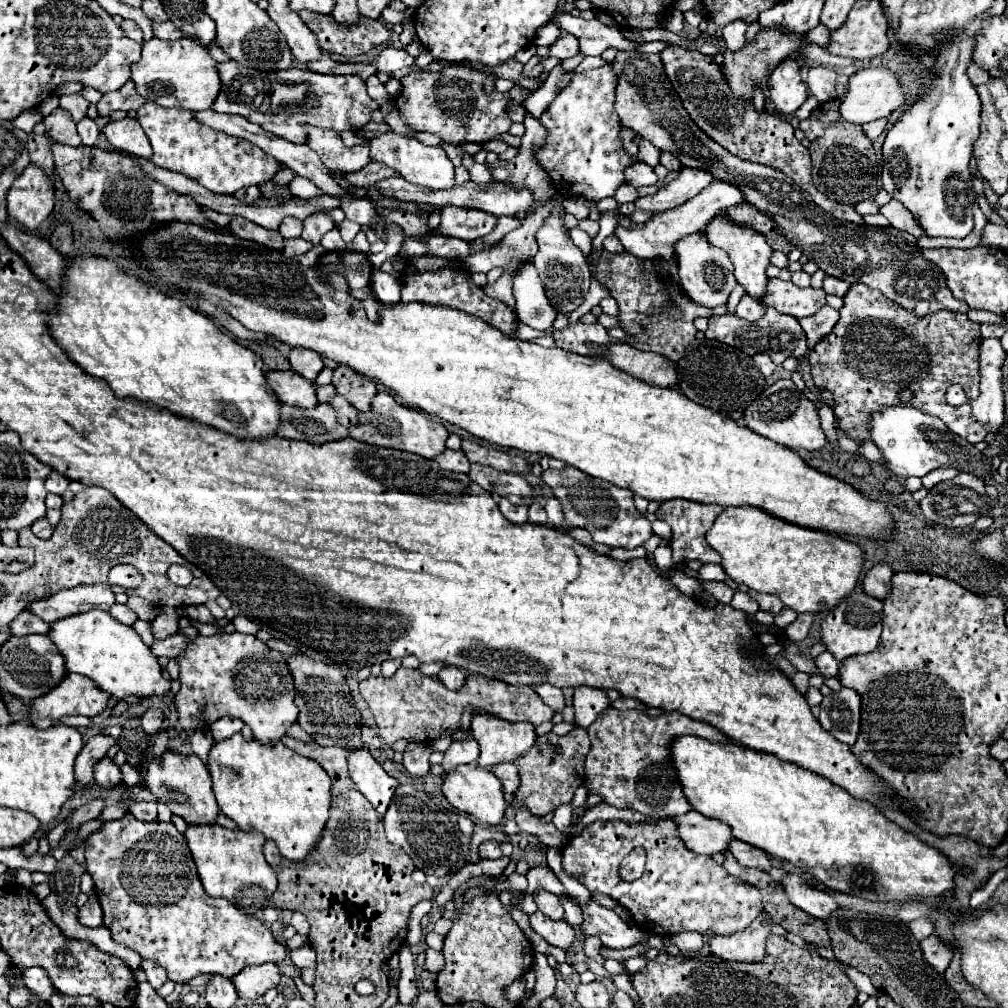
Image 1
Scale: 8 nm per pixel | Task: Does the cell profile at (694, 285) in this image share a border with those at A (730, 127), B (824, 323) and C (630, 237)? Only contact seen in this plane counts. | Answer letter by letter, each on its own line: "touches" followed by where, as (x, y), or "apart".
A: apart
B: apart
C: touches (683, 238)

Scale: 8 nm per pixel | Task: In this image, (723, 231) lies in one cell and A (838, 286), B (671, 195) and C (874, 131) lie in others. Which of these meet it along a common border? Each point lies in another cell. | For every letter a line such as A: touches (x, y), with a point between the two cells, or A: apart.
A: apart
B: apart
C: apart

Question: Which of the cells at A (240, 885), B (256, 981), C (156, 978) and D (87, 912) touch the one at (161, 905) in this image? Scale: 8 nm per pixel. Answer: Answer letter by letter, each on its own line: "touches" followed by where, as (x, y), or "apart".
A: touches (203, 886)
B: touches (257, 964)
C: touches (159, 965)
D: touches (100, 906)

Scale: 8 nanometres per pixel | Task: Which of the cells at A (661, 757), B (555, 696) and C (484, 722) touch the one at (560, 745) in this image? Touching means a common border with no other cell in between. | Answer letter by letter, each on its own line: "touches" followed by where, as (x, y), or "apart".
A: touches (586, 755)
B: apart
C: touches (528, 751)

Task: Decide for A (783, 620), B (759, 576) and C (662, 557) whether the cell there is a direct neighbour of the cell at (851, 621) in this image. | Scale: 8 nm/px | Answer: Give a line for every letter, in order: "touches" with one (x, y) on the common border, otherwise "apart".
A: apart
B: touches (840, 601)
C: apart

